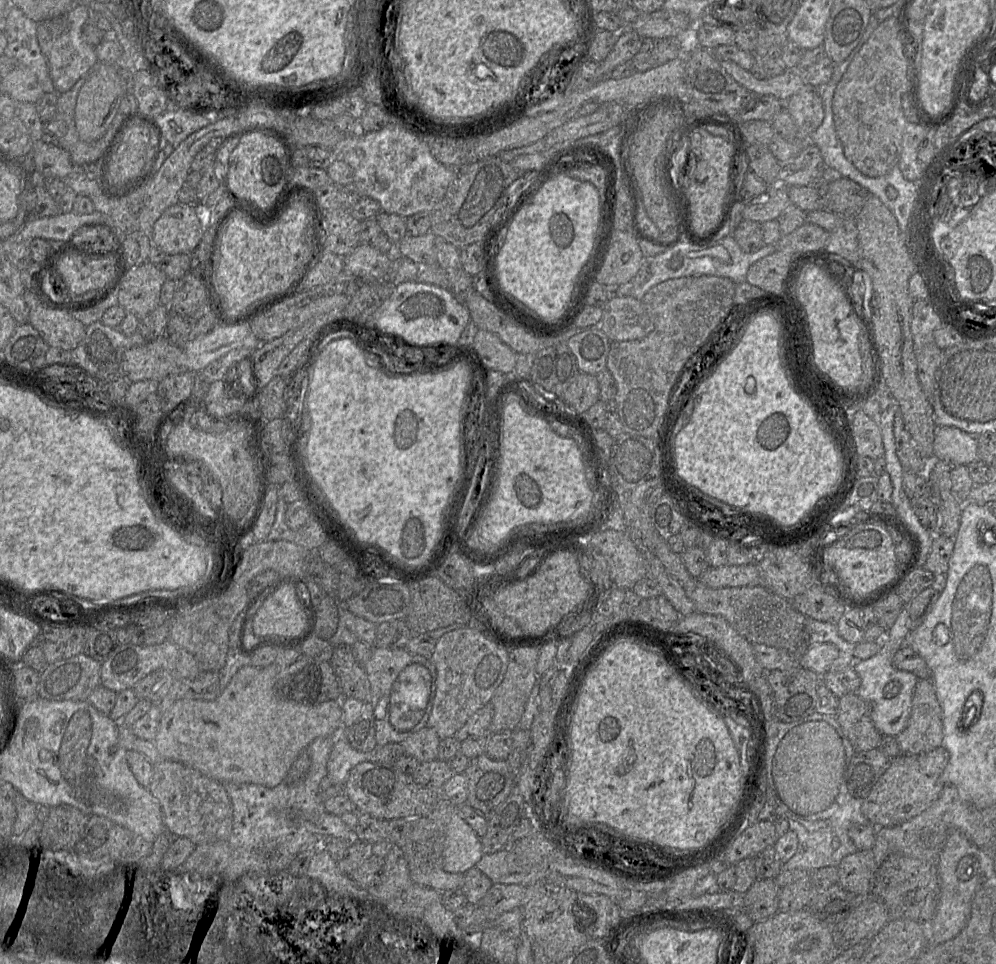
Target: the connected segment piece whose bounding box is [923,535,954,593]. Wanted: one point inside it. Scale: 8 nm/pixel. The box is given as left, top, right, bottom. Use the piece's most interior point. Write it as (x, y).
(937, 562)

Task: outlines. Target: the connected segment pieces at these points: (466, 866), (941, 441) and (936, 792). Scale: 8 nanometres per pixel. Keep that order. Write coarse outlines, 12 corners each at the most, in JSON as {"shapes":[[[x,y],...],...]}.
{"shapes":[[[457,812],[445,830],[443,869],[466,873],[482,858],[481,838]],[[936,426],[934,458],[968,465],[977,458],[977,436]],[[949,752],[892,758],[862,813],[894,827],[941,794]]]}

